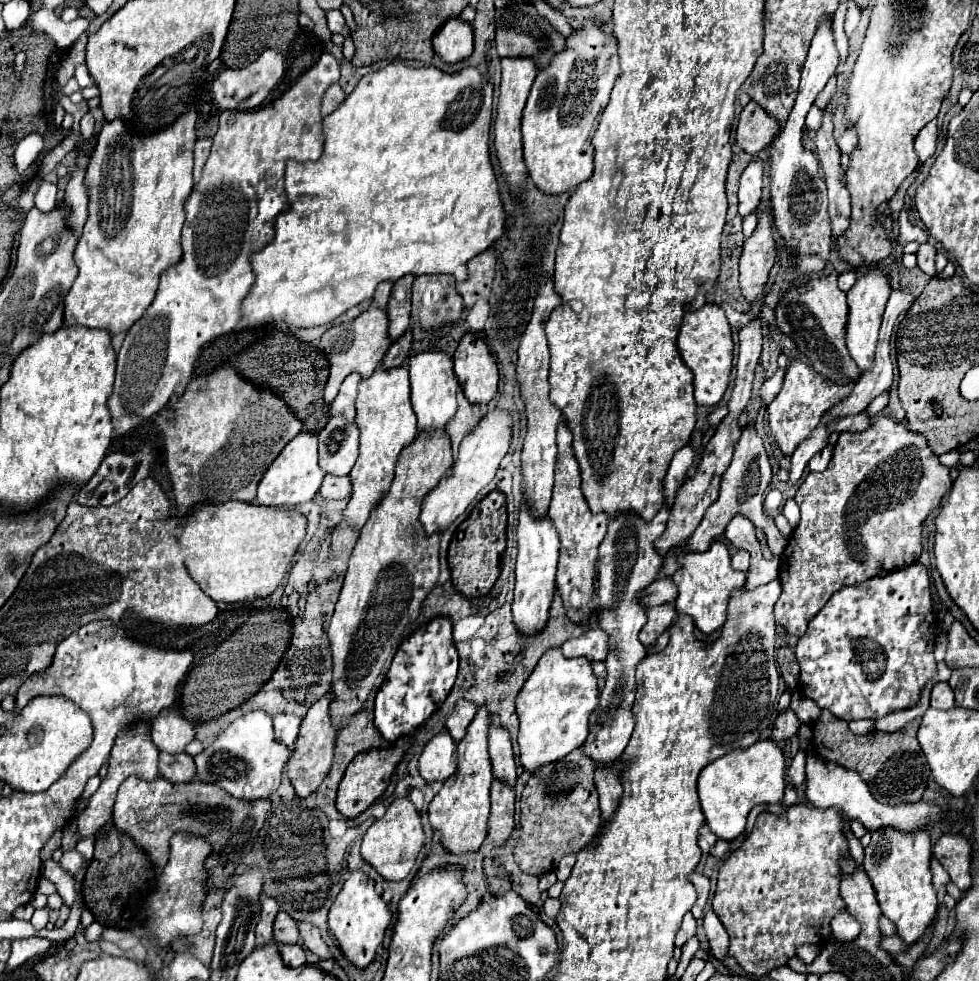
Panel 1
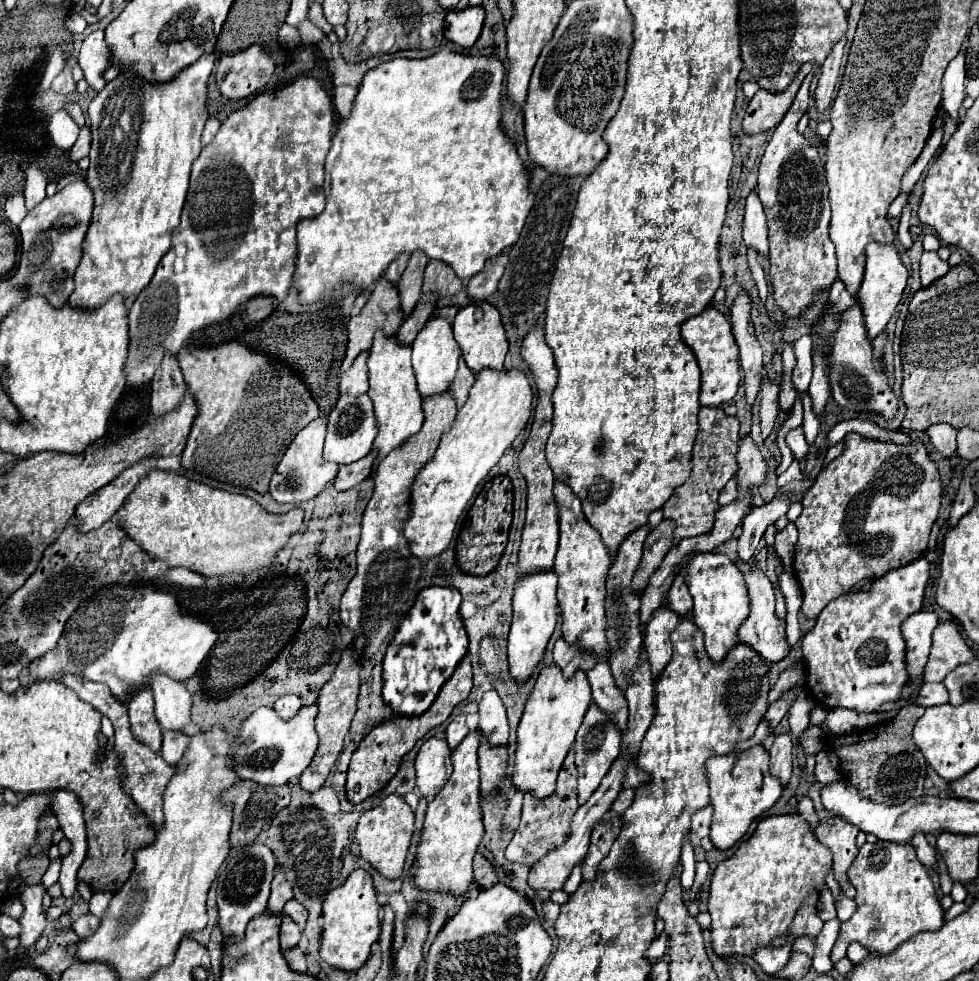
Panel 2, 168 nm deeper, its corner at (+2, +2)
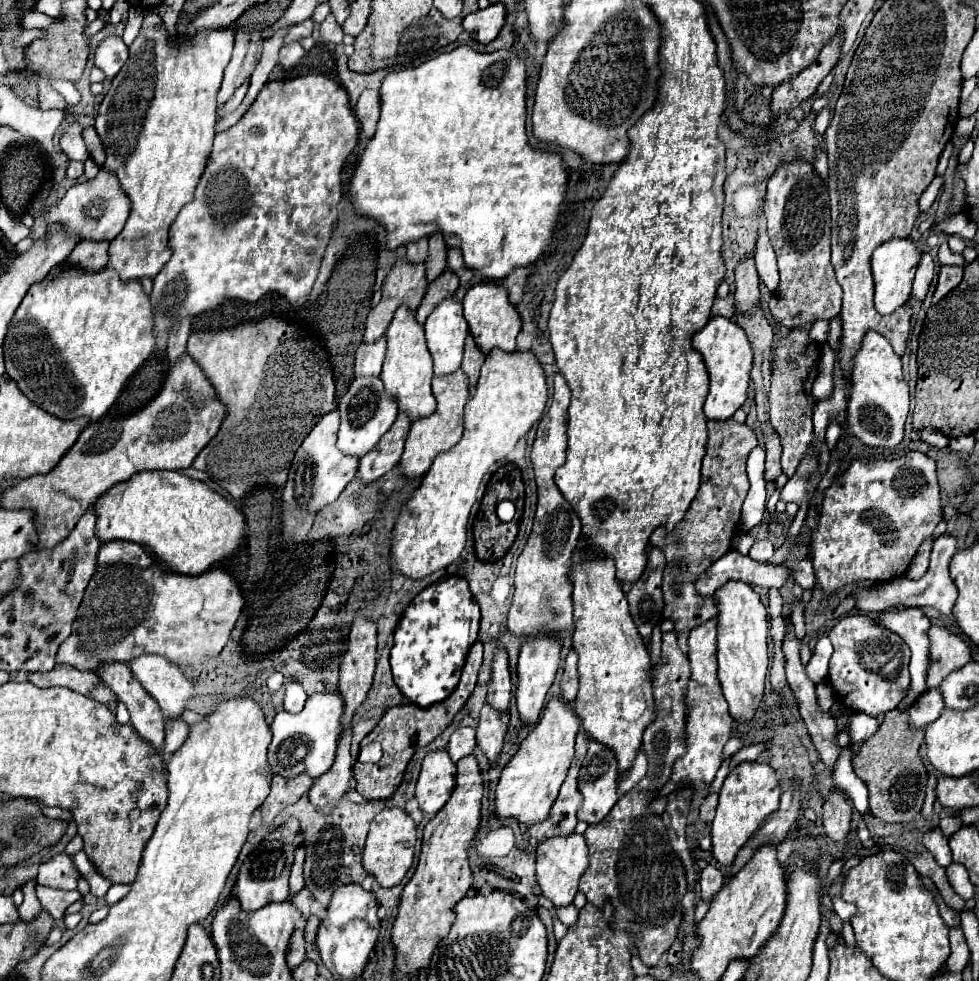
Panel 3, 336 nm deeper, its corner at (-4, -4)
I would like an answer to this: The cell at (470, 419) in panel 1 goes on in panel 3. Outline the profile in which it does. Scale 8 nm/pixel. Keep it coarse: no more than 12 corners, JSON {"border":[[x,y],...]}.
{"border":[[471,333],[465,343],[463,371],[469,377],[469,393],[475,393],[479,369],[485,361]]}

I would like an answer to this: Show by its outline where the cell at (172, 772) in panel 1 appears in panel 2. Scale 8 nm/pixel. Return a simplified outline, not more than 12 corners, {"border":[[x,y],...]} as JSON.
{"border":[[163,733],[161,755],[177,765],[189,747],[185,733]]}

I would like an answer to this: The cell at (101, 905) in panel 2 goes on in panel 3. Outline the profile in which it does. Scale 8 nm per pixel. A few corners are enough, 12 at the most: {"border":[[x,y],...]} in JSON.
{"border":[[113,885],[105,899],[107,905],[121,901],[131,885]]}

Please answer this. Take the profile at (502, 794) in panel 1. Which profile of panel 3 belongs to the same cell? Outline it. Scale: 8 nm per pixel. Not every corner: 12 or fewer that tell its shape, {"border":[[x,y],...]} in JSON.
{"border":[[483,705],[477,743],[493,763],[503,747],[509,713]]}

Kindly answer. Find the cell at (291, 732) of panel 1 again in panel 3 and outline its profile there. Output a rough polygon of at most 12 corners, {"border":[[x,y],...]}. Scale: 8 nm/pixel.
{"border":[[299,683],[285,691],[285,711],[299,713],[305,705],[305,691]]}

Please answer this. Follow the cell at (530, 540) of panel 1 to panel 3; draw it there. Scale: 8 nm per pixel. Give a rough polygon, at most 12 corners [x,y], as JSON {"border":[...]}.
{"border":[[555,637],[523,641],[515,693],[535,725],[559,669]]}

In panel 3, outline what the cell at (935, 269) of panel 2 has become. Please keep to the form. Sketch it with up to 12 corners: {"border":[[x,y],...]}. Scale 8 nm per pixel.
{"border":[[943,265],[933,303],[939,303],[963,279],[963,267]]}

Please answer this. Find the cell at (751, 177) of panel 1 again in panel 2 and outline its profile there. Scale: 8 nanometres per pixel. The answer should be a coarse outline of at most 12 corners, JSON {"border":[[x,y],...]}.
{"border":[[753,189],[745,199],[743,241],[763,257],[767,217]]}

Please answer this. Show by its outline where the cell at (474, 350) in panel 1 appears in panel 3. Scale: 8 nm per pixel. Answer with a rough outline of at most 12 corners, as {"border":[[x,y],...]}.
{"border":[[477,283],[463,311],[483,353],[515,351],[519,313],[497,283]]}

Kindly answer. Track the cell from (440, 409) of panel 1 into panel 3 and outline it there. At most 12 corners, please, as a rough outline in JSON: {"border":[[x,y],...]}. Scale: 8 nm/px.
{"border":[[455,295],[431,311],[425,333],[435,375],[461,367],[467,331]]}

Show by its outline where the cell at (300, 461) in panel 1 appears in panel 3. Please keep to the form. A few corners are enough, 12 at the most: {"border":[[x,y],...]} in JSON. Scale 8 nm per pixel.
{"border":[[331,411],[295,453],[287,507],[337,501],[359,459],[337,449]]}

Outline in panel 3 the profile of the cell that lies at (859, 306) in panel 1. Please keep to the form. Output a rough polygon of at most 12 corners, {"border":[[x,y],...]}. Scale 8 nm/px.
{"border":[[889,239],[871,257],[875,309],[891,315],[911,295],[921,245]]}

